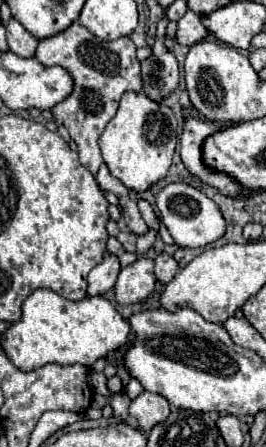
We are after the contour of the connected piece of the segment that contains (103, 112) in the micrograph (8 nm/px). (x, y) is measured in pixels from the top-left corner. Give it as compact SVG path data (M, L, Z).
M72 22L66 30L42 38L34 58L44 66L62 66L74 80L72 94L52 108L52 116L56 124L64 126L72 140L78 144L80 162L96 174L102 166L102 154L98 146L98 138L106 128L108 120L116 114L120 96L126 90L142 90L140 62L136 60L136 46L128 36L118 40L100 40L90 34L80 22Z

